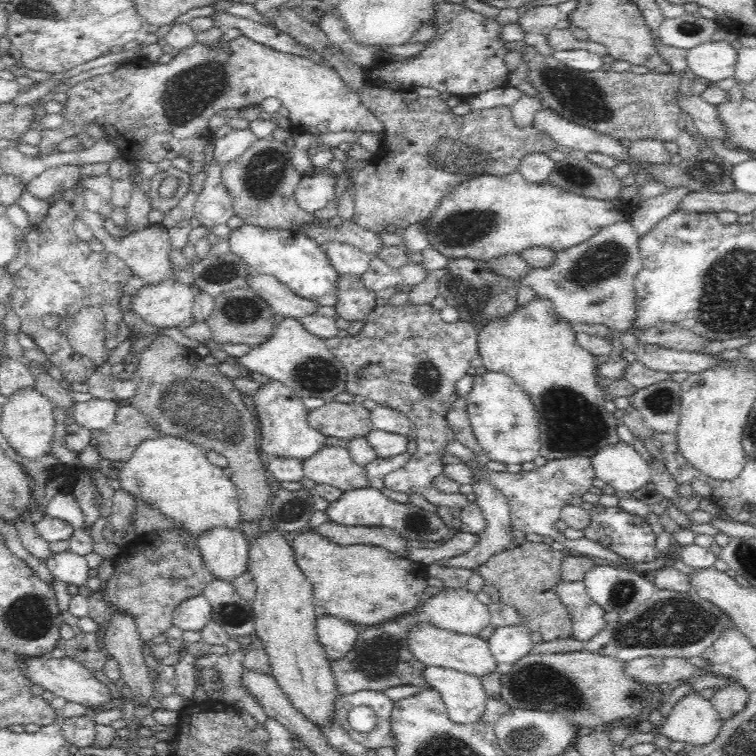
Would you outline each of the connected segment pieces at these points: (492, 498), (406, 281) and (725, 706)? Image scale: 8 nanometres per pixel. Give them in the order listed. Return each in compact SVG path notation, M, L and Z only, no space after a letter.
M474 469L474 470L473 470L473 471L474 471L474 476L475 476L475 481L474 481L474 482L473 482L473 483L472 483L472 486L473 486L473 488L474 488L474 493L475 493L475 494L476 494L476 499L475 499L475 502L476 502L476 503L477 503L477 504L478 504L478 506L480 506L480 509L481 509L481 510L482 510L482 513L483 513L483 516L484 516L484 519L485 519L485 522L486 522L486 525L485 525L485 528L484 528L484 529L483 529L483 530L482 530L482 531L481 531L481 532L478 532L478 535L477 535L477 536L478 536L478 541L477 541L477 542L476 542L476 545L475 545L475 546L474 546L474 547L473 547L473 548L472 548L472 549L471 549L471 550L470 550L470 551L469 551L469 552L466 552L466 553L465 553L465 554L462 554L462 556L456 556L456 558L450 558L450 560L446 560L446 561L444 561L444 562L442 562L442 563L440 563L440 564L437 564L437 565L438 565L438 567L439 567L439 566L440 566L440 565L441 565L441 564L444 564L444 565L446 565L446 567L447 567L447 568L448 568L448 569L449 569L449 568L462 568L462 569L463 569L463 568L465 568L465 569L472 569L472 568L477 568L477 567L480 567L480 566L483 566L483 565L484 565L484 564L486 564L486 562L490 562L490 558L492 558L492 556L498 556L498 554L504 554L504 552L508 552L508 548L512 548L512 544L514 544L514 540L516 540L516 538L515 538L515 537L513 537L513 534L511 534L511 530L512 530L512 528L513 528L513 527L512 527L512 518L511 518L511 511L510 511L510 508L509 508L509 503L508 503L508 502L507 502L507 499L506 499L506 498L505 498L505 496L504 496L504 495L502 495L502 494L501 494L501 493L500 493L500 492L499 492L499 491L498 491L498 490L497 490L497 489L496 489L496 487L495 487L495 486L494 486L494 485L492 485L492 483L490 483L490 481L488 481L488 479L484 479L484 475L482 475L482 473L480 473L480 471L478 471L478 469Z
M375 256L370 263L370 268L360 277L360 281L364 289L376 296L381 290L388 290L388 288L409 289L420 284L424 278L426 278L426 271L422 263L409 262L402 268L393 269Z
M732 680L722 687L716 687L716 692L713 692L709 698L722 720L738 714L748 700L747 688Z

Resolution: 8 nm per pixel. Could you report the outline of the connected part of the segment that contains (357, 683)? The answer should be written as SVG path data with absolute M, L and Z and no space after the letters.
M418 610L360 632L353 650L338 660L328 660L336 685L336 696L343 697L361 690L383 692L402 685L430 688L425 679L427 666L410 653L408 645L410 632L425 622L426 615Z

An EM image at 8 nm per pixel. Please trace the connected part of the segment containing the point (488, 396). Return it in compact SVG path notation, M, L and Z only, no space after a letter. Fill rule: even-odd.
M486 372L475 378L467 396L467 414L475 437L484 450L485 460L504 464L532 462L539 455L539 416L531 398L510 375Z

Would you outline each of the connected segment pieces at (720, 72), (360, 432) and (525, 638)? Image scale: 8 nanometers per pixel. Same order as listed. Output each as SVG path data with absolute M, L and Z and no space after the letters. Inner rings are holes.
M728 40L700 44L700 46L696 46L696 48L692 48L692 50L688 51L688 67L690 72L695 74L696 77L698 76L698 78L709 80L710 84L735 77L736 64L738 64L738 50L736 50Z
M322 402L309 411L307 422L325 437L332 436L339 438L340 442L349 442L366 437L371 431L371 411L363 404Z
M524 625L495 629L487 644L492 657L506 668L528 656L533 648L531 632Z

